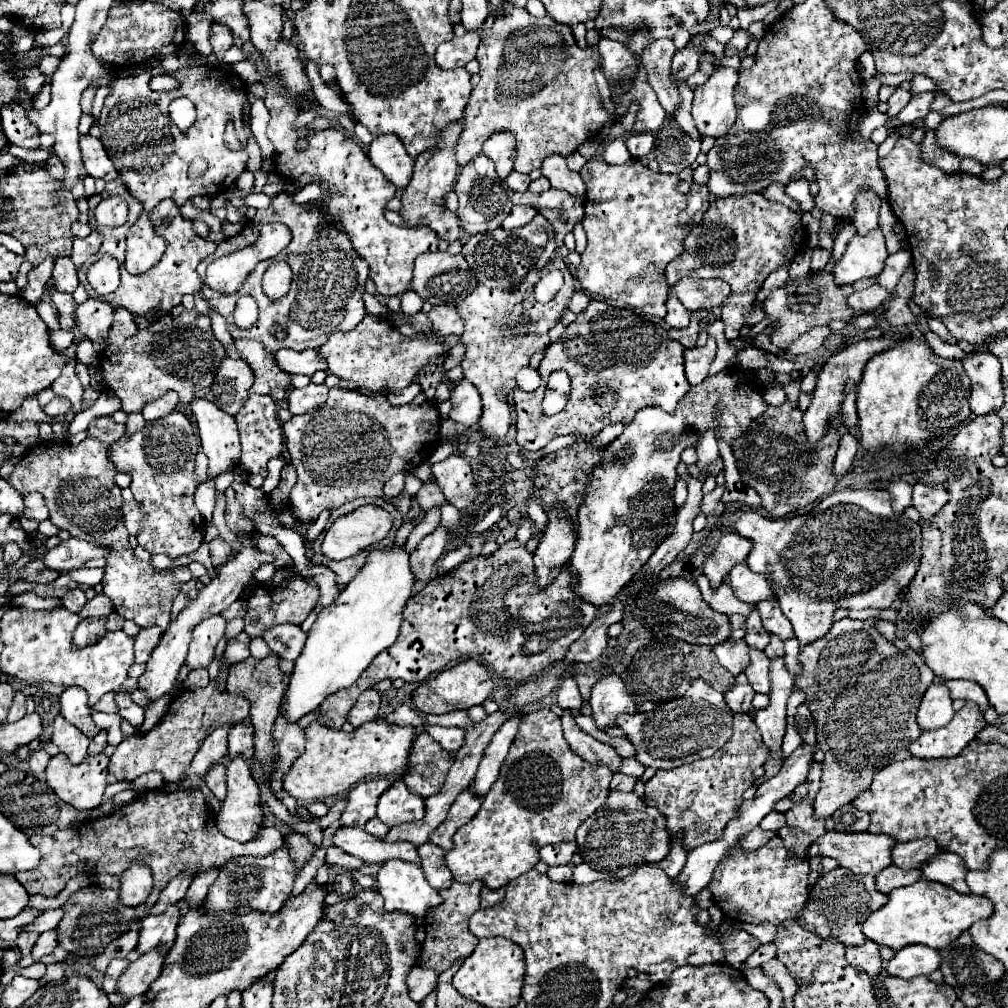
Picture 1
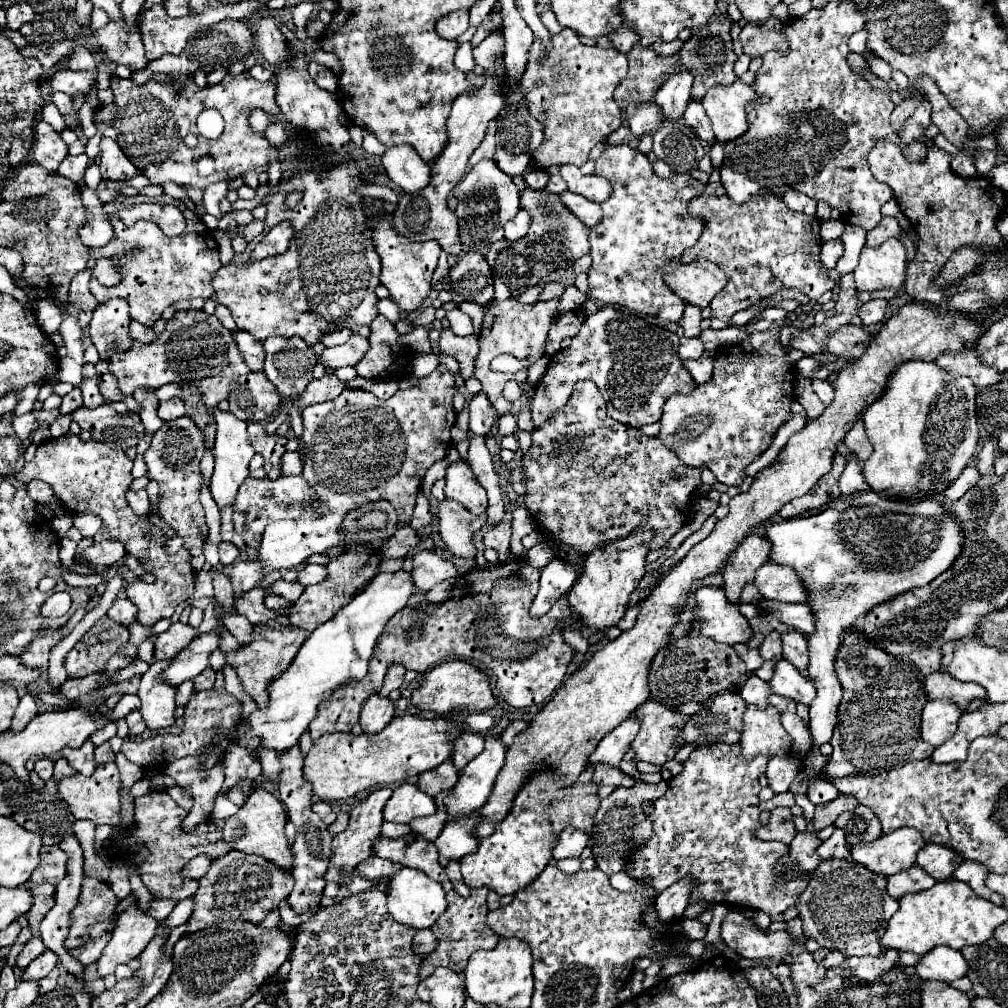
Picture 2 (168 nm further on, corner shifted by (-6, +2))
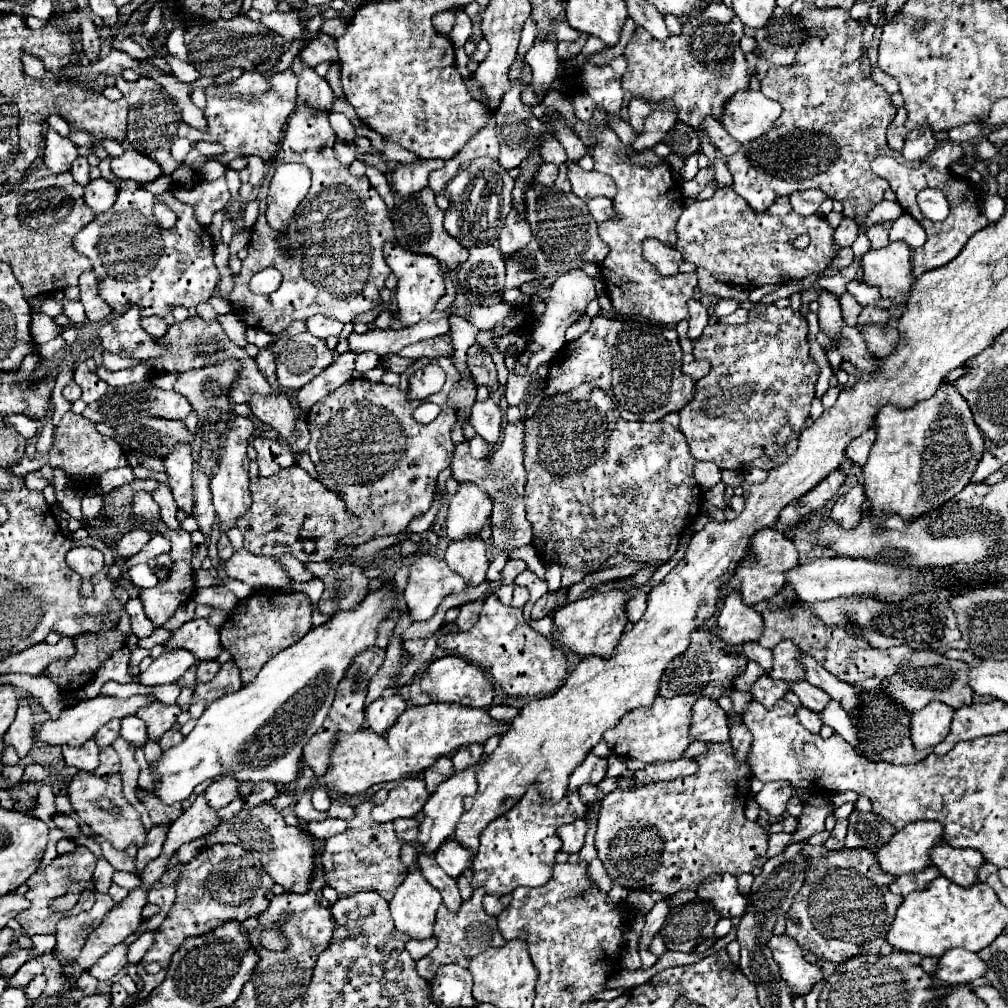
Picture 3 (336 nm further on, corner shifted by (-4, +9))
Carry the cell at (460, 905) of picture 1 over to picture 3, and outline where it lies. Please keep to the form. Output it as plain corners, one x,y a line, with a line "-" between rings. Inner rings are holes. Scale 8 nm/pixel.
474,890
470,900
464,900
458,912
450,912
444,904
438,908
438,916
436,916
436,924
434,924
434,934
438,938
438,946
424,956
422,960
416,962
416,970
422,978
428,978
428,982
432,982
434,972
438,966
442,964
460,964
460,966
468,966
468,960
472,956
476,956
478,952
484,952
484,948
492,948
492,946
504,946
504,938
498,932
496,926
496,918
488,916
484,906
482,906
482,898
484,898
486,890

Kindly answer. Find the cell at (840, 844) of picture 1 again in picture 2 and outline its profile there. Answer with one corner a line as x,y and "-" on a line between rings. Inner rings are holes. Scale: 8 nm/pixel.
898,829
882,835
874,843
852,847
852,859
884,877
896,875
916,865
918,851
926,845
918,829

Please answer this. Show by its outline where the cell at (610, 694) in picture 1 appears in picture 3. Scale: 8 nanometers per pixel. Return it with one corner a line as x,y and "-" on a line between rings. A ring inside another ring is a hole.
588,752
584,762
572,772
570,784
568,784
568,792
576,790
578,786
582,786
586,782
588,784
598,784
606,776
606,768
608,768
606,758
600,758
594,752

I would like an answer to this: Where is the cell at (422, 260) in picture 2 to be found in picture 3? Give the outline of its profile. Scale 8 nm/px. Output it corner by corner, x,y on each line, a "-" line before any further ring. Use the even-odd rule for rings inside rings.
388,242
384,244
384,258
386,264
390,266
392,274
398,278
398,286
396,286
396,300
398,300
398,310
400,310
400,320
406,326
416,324
418,320
422,320
424,316
428,316
438,298
444,296
446,288
444,288
444,280
438,268
438,260
434,256
422,256
422,254
414,254
408,252
404,246
400,246
398,242

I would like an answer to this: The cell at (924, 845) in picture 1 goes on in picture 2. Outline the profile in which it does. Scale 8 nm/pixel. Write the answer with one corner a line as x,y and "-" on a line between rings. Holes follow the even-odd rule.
926,843
926,847
918,853
918,867
922,867
936,881
950,881
956,867
960,867
964,859
948,847
940,847
934,843

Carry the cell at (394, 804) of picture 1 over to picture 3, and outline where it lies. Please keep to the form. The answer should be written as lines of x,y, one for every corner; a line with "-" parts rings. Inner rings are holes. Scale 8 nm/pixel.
404,778
396,788
388,792
386,802
378,804
372,810
372,818
376,822
412,818
422,810
428,798
430,794
426,790
426,784
420,778

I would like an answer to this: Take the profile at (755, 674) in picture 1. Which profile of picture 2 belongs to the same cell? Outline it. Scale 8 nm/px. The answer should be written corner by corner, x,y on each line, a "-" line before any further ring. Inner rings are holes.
786,659
776,663
770,687
776,695
794,699
796,703
804,703
804,705
810,705
816,697
816,687
806,677
802,677
796,671
796,667

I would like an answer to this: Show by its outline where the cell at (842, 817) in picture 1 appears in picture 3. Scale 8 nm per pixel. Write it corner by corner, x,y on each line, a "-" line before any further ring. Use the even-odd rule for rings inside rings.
854,810
848,822
850,822
846,834
848,848
866,848
870,852
876,852
896,832
890,822
886,822
882,816
876,816
874,812

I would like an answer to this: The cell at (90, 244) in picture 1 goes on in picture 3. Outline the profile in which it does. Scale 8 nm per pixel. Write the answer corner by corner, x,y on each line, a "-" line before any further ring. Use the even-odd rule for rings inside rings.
104,178
90,180
84,186
84,202
88,204
88,208
92,208
92,212
96,216
100,216
108,208
112,208
112,204
116,202
116,192
118,192
118,188

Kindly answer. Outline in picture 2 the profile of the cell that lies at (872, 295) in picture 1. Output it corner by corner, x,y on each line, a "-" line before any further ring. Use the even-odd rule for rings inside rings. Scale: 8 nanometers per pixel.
872,299
868,303
862,303
858,315
860,315
864,325
880,323
884,319
884,315
886,315
886,301
884,299

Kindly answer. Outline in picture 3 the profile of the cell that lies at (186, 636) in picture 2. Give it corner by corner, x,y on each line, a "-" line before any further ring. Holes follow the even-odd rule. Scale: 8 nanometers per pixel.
206,618
182,624
170,634
170,640
164,644
164,648
186,648
194,652
198,660
214,660
222,652
218,628
210,626

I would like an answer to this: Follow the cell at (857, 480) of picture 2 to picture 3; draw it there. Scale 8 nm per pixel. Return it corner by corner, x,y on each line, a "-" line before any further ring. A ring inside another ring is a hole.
858,482
854,484
844,496
840,496
836,500
836,504
832,506
832,518
840,522
842,528
852,528
854,524
858,524
860,518
860,506
864,502
864,486

